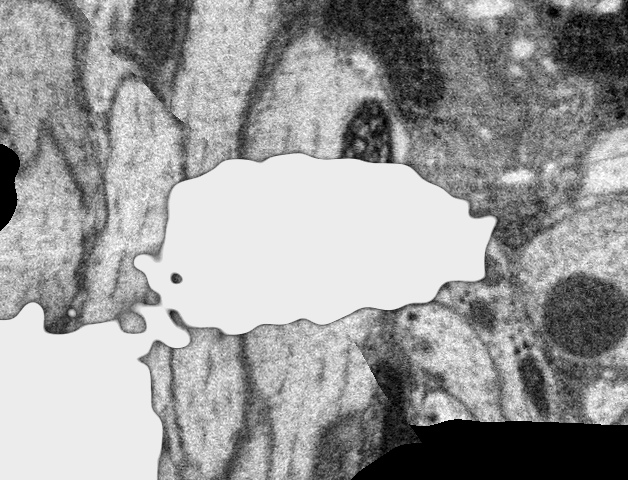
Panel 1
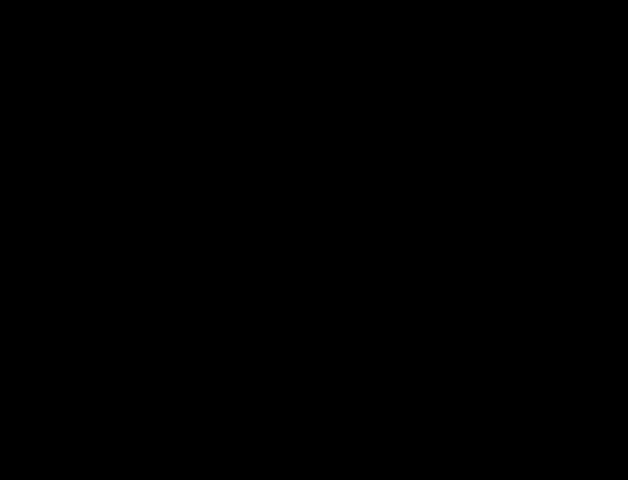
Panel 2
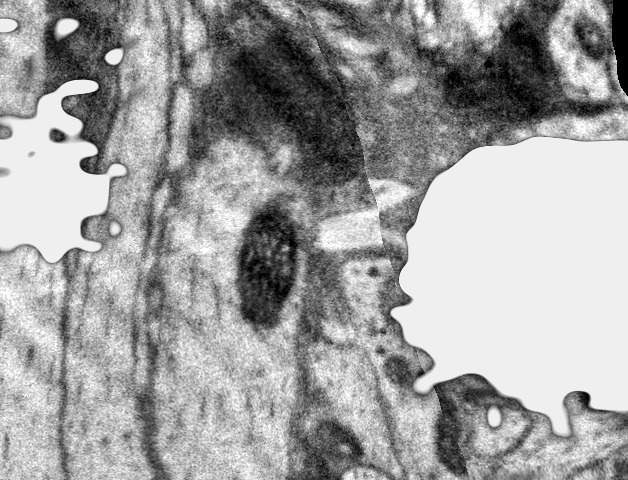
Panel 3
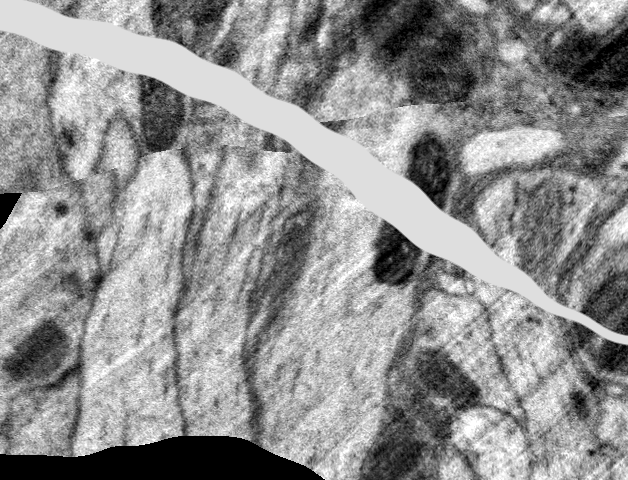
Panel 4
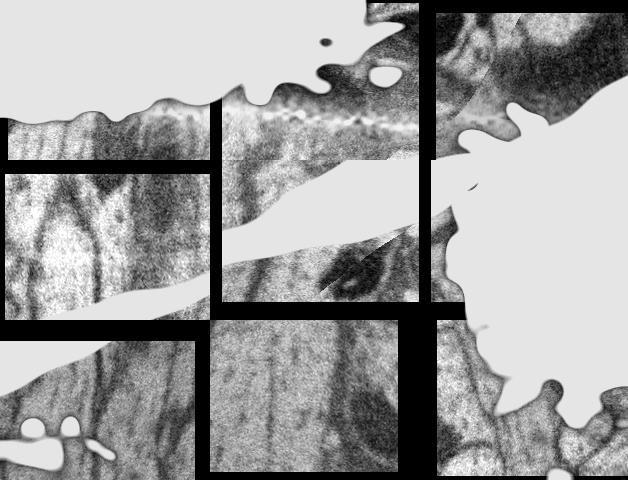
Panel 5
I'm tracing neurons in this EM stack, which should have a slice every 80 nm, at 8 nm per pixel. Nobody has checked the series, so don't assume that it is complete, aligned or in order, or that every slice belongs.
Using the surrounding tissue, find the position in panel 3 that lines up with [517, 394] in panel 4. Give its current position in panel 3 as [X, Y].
[389, 446]

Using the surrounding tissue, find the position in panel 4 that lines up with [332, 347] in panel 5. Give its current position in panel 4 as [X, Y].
[397, 316]

